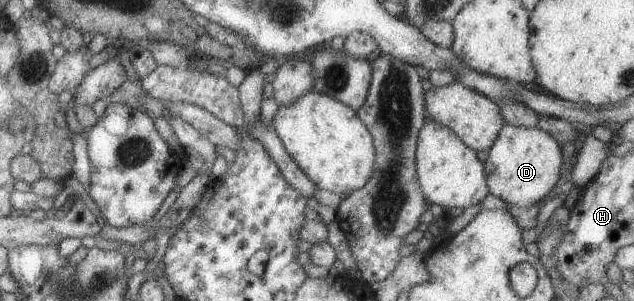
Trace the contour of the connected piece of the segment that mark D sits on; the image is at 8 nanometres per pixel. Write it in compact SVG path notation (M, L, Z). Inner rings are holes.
M503 124L497 139L487 150L484 172L488 193L509 205L529 207L547 196L555 183L562 180L560 145L543 130Z

